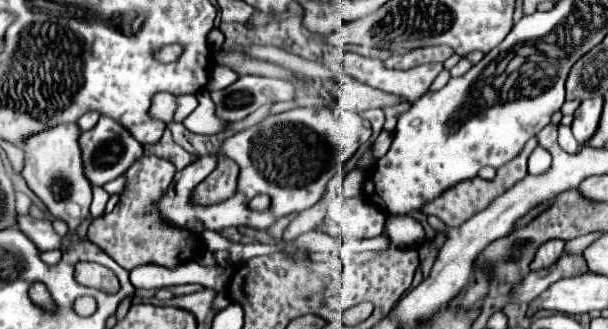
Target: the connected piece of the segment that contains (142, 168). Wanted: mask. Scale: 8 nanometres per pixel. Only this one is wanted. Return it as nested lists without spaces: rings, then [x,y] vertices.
[[[143,155],[139,161],[135,161],[131,165],[131,169],[127,169],[123,173],[127,183],[125,183],[125,189],[121,191],[119,205],[115,205],[115,209],[111,213],[107,213],[99,219],[93,219],[93,223],[89,225],[89,241],[99,245],[123,269],[131,271],[145,263],[173,267],[173,265],[193,261],[203,255],[205,245],[203,245],[201,237],[197,243],[197,237],[193,233],[173,229],[161,221],[159,213],[149,213],[153,201],[157,201],[161,197],[161,193],[165,193],[165,189],[173,181],[175,171],[177,171],[175,165],[167,159],[161,159],[155,155]]]

